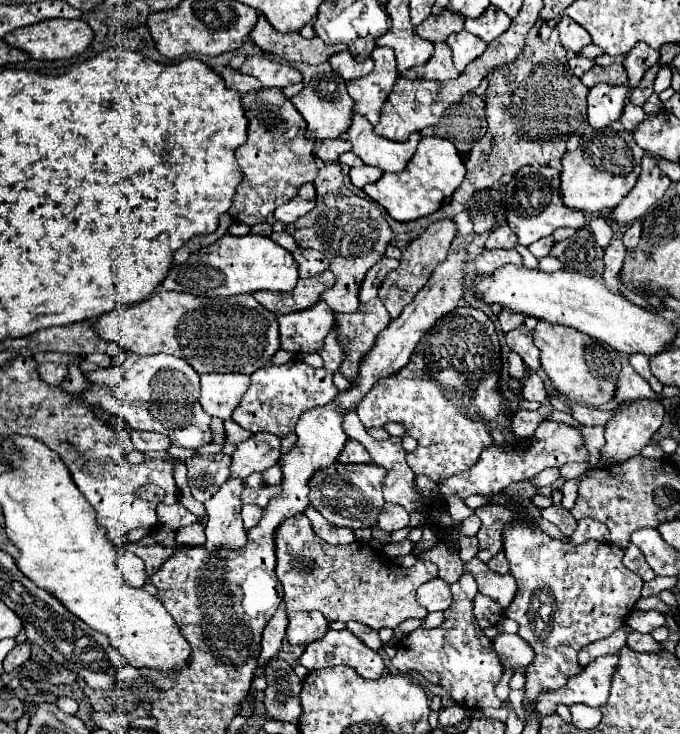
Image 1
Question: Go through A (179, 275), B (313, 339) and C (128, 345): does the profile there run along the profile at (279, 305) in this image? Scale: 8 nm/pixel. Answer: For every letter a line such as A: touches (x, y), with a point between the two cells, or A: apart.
A: touches (277, 291)
B: touches (299, 311)
C: touches (263, 305)

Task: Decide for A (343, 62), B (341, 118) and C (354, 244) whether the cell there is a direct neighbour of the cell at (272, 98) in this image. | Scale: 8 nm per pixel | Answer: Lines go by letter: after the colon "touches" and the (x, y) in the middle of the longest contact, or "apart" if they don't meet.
A: apart
B: touches (303, 122)
C: touches (317, 173)

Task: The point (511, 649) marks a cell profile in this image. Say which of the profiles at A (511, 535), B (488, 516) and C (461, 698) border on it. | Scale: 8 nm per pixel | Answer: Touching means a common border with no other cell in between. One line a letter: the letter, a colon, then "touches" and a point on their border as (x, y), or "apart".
A: touches (528, 645)
B: apart
C: touches (496, 655)

